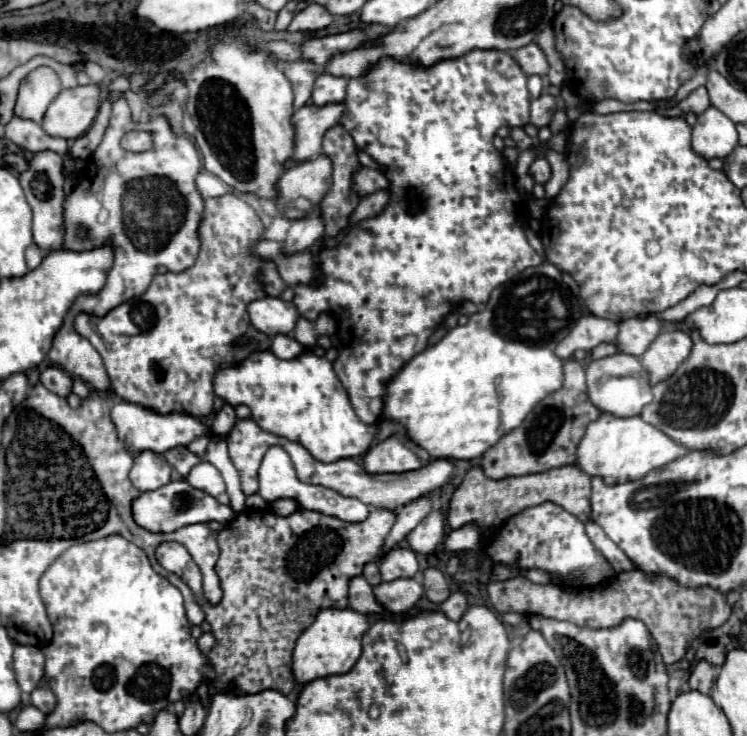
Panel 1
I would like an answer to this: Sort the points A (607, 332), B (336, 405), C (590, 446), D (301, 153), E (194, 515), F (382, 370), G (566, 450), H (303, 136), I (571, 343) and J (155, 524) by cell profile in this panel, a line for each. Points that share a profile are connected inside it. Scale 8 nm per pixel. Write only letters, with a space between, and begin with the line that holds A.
A I
B
C
D H
E J
F
G

